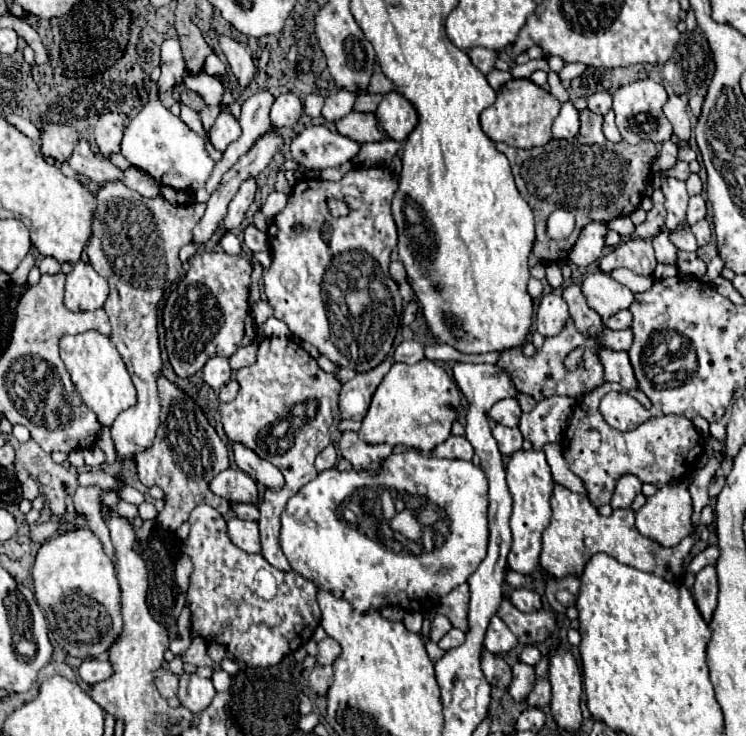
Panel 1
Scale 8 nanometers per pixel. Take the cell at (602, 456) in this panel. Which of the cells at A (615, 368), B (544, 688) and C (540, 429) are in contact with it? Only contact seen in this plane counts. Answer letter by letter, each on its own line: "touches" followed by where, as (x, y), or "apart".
A: touches (615, 382)
B: apart
C: touches (567, 423)

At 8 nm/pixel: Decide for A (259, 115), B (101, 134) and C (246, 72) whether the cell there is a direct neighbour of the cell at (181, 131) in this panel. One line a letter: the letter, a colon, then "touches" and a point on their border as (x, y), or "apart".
A: touches (209, 176)
B: touches (123, 136)
C: apart

